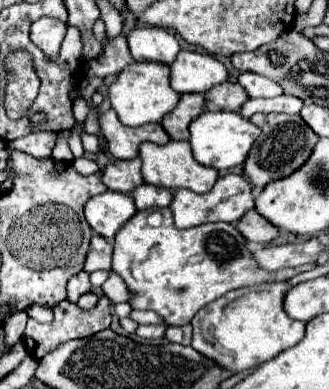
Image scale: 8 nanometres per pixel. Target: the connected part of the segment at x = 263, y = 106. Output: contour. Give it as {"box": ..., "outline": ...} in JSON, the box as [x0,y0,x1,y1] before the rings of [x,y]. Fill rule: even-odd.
{"box":[239,96,303,118],"outline":[[[277,96],[277,98],[255,98],[255,100],[247,100],[239,114],[243,118],[251,118],[257,112],[263,114],[299,114],[303,102],[295,96]]]}

